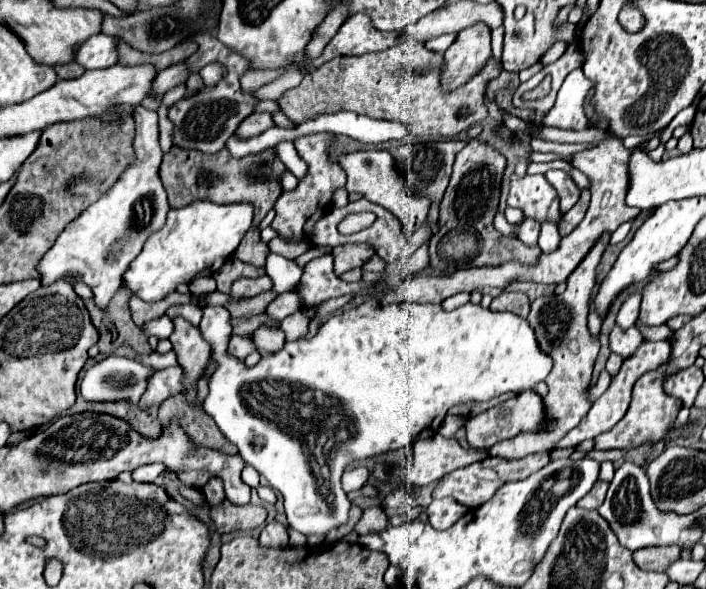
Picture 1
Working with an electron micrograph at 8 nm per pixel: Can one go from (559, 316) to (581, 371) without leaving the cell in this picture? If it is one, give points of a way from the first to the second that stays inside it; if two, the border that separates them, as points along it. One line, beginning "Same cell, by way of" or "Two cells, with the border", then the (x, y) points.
Same cell, by way of (567, 353)

